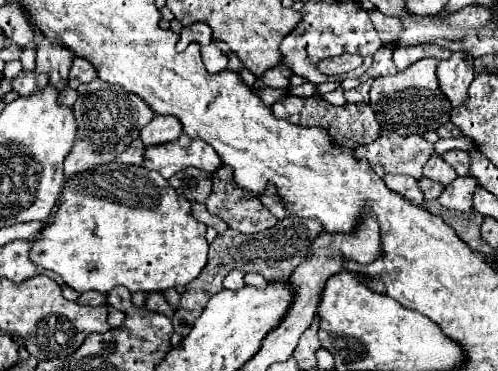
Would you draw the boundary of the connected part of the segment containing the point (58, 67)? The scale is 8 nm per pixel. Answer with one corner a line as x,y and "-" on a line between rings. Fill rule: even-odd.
41,40
37,46
37,66
35,72
47,74
49,84
55,90
63,90
67,86
69,68
71,68
71,52
63,50
61,44
49,44
49,40

